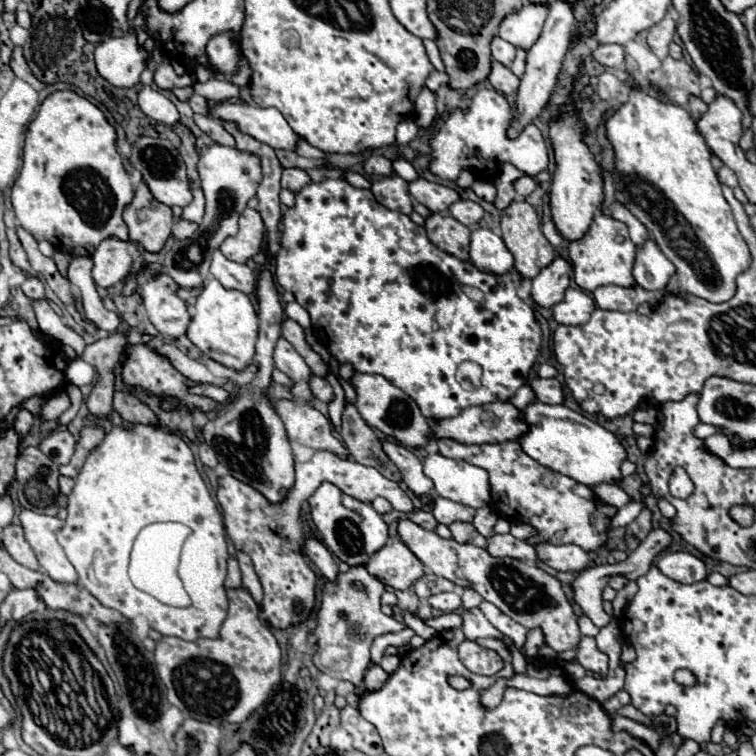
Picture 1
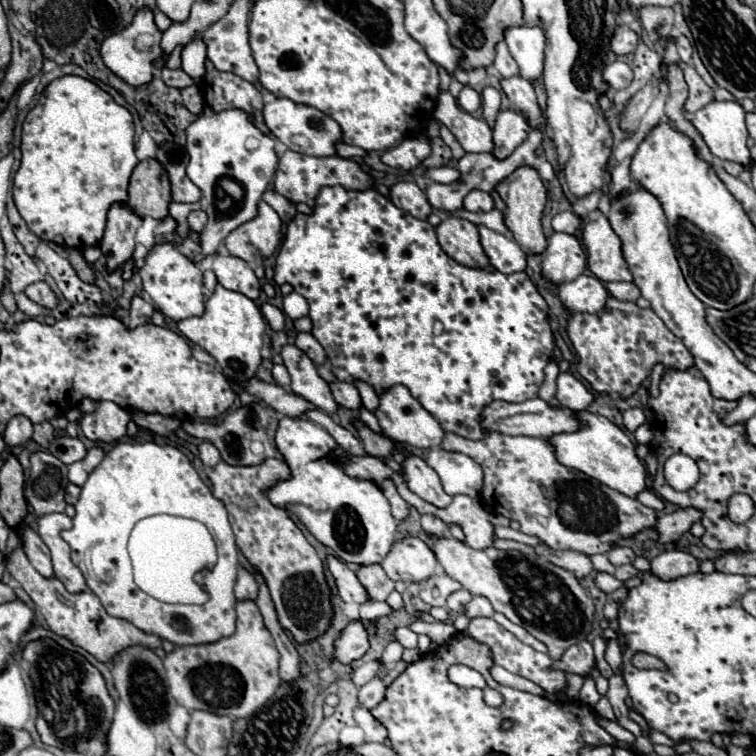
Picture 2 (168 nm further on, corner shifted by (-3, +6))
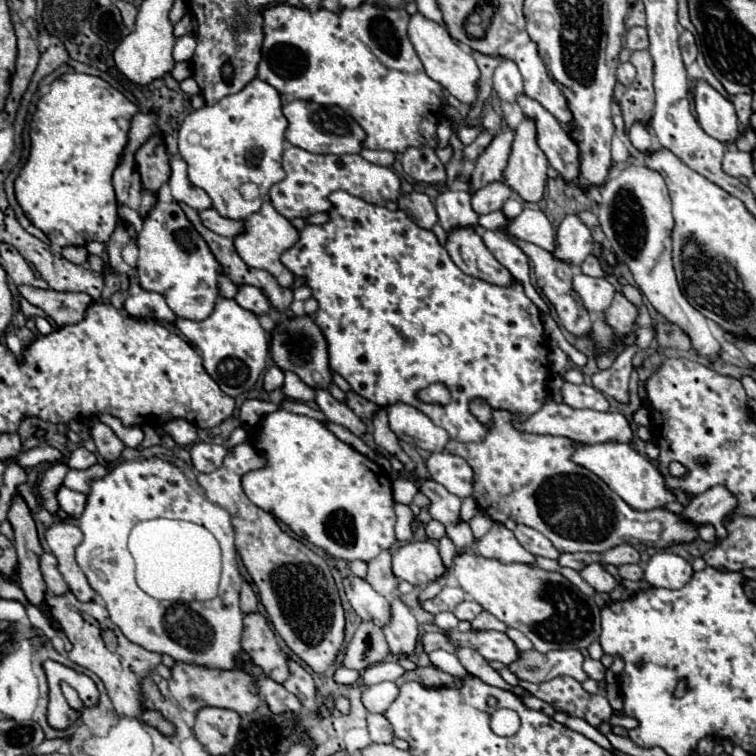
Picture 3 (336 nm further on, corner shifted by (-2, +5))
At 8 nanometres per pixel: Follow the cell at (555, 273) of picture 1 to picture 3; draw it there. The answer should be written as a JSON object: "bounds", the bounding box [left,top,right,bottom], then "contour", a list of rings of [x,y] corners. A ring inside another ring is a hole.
{"bounds":[553,215,593,267],"contour":[[[567,215],[557,229],[555,235],[555,251],[553,257],[571,265],[579,267],[587,255],[593,251],[593,239],[589,229],[577,219],[577,215]]]}

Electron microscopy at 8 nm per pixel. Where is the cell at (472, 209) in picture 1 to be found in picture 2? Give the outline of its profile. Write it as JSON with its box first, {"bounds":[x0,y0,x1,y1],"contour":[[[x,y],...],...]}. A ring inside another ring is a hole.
{"bounds":[464,190,494,212],"contour":[[[470,190],[470,194],[464,198],[464,208],[470,212],[490,212],[494,208],[494,198],[490,192]]]}

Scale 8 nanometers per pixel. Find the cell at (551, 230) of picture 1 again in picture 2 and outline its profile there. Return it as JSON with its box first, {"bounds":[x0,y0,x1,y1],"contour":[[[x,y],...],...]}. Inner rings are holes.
{"bounds":[552,212,584,234],"contour":[[[560,212],[560,214],[556,214],[556,216],[554,216],[552,226],[554,226],[554,230],[556,230],[556,232],[576,234],[576,232],[580,230],[582,222],[584,222],[584,220],[582,220],[578,214],[574,214],[574,212]]]}

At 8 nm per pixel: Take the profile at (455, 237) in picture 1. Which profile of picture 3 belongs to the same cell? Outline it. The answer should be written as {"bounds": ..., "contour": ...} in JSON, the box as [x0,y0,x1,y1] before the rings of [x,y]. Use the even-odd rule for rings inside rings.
{"bounds":[445,227,511,285],"contour":[[[457,227],[447,235],[445,249],[453,263],[473,277],[481,277],[493,285],[511,285],[511,273],[491,255],[473,227]]]}

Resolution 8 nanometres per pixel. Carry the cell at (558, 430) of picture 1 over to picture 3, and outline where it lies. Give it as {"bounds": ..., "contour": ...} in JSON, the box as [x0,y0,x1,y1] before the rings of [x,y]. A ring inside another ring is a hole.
{"bounds":[571,441,675,511],"contour":[[[605,441],[605,443],[595,443],[595,445],[579,445],[575,453],[571,455],[571,461],[589,469],[597,477],[601,477],[609,485],[609,489],[613,489],[633,509],[639,509],[639,511],[657,509],[675,499],[675,495],[665,489],[663,477],[657,473],[655,465],[647,457],[639,455],[629,443]]]}

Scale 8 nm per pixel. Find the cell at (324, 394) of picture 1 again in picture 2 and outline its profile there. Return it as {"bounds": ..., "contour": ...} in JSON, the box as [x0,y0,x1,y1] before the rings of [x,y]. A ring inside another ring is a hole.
{"bounds":[330,382,362,410],"contour":[[[332,382],[330,384],[330,390],[336,398],[336,402],[344,408],[350,408],[350,410],[358,410],[362,408],[362,400],[360,400],[360,394],[356,390],[354,384],[348,384],[348,382]]]}

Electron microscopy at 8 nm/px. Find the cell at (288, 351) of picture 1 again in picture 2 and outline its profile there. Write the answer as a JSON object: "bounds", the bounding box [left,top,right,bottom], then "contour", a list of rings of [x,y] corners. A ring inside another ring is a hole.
{"bounds":[282,346,338,414],"contour":[[[296,346],[282,348],[282,360],[292,376],[292,392],[306,398],[310,404],[326,414],[338,412],[338,402],[334,400],[328,384],[318,376],[314,362]]]}

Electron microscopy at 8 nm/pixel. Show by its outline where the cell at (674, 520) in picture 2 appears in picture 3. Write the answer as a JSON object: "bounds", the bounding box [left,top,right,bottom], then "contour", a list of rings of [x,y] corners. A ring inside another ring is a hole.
{"bounds":[681,485,737,539],"contour":[[[721,485],[695,495],[683,509],[681,519],[685,519],[687,523],[699,525],[699,523],[711,523],[717,529],[717,535],[721,539],[727,537],[727,529],[723,525],[723,517],[733,511],[737,505],[735,497]]]}

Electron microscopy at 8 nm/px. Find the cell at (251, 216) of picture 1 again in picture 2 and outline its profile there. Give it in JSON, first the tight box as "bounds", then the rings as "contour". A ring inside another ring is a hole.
{"bounds":[226,200,282,262],"contour":[[[262,200],[258,204],[258,216],[246,224],[240,224],[226,238],[226,248],[232,256],[246,262],[256,262],[272,256],[282,238],[282,220]]]}

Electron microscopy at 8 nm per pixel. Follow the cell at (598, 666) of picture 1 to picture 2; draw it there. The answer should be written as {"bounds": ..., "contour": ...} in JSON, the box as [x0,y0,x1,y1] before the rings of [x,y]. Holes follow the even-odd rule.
{"bounds":[552,640,596,676],"contour":[[[582,640],[574,646],[570,646],[560,660],[552,660],[554,670],[562,670],[568,674],[578,674],[578,676],[588,676],[590,670],[594,670],[596,660],[594,660],[594,650],[588,640]]]}

